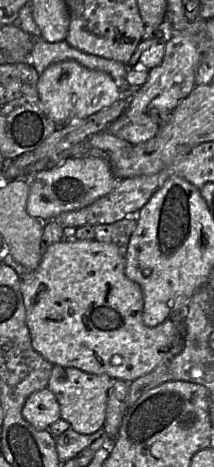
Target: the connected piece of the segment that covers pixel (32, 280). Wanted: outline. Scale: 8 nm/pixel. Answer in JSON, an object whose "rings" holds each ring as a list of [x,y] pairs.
{"rings":[[[64,239],[45,248],[38,267],[22,276],[20,286],[31,343],[43,358],[53,365],[105,374],[129,384],[183,350],[186,310],[175,311],[155,327],[144,325],[142,290],[125,275],[125,262],[116,246],[95,240]]]}

